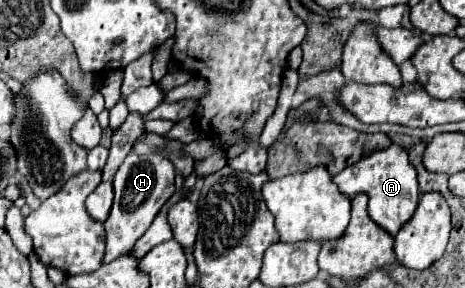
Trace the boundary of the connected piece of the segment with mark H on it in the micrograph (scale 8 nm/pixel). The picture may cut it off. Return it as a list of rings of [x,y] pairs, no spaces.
[[[130,153],[114,175],[114,205],[104,223],[106,227],[106,255],[104,263],[128,253],[134,243],[144,235],[144,231],[154,221],[156,213],[176,191],[174,187],[174,165],[166,157],[148,157]]]

